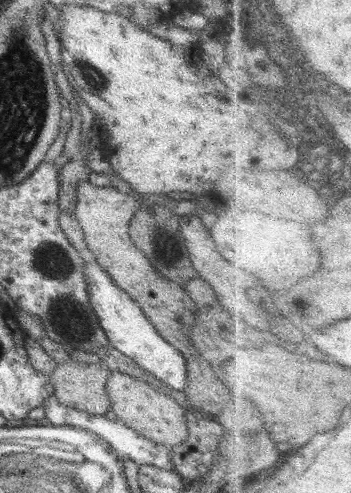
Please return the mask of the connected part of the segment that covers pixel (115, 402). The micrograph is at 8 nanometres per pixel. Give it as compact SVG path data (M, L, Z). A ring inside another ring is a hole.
M112 371L109 375L106 393L111 400L111 410L115 412L118 420L142 436L169 448L187 440L189 430L186 424L186 413L189 408L178 405L168 392L156 389L152 384L138 380L136 377L118 371Z

